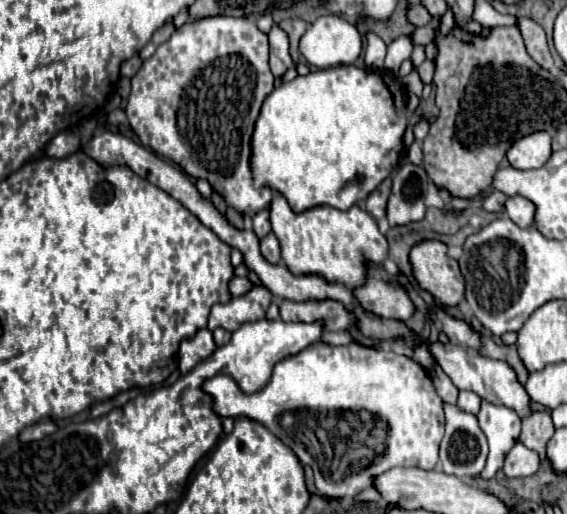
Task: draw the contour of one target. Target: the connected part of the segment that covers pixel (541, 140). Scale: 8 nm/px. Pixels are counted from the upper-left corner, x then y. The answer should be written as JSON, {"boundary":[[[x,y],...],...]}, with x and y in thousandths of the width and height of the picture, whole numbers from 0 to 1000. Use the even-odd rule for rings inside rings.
{"boundary":[[[944,255],[926,263],[894,294],[894,309],[908,329],[947,329],[972,305],[972,263],[965,255]]]}

